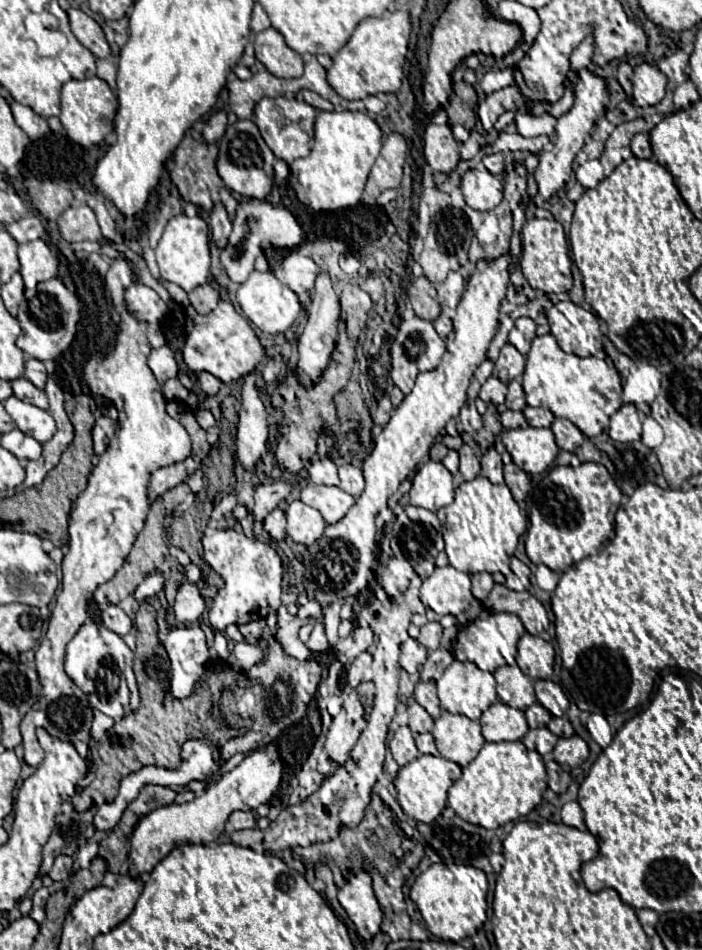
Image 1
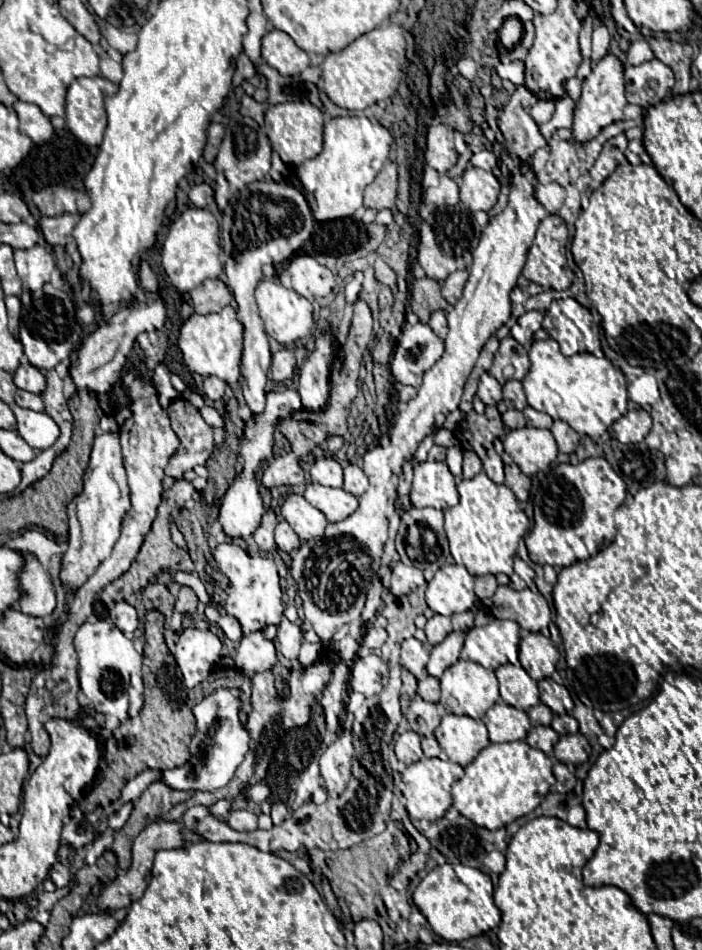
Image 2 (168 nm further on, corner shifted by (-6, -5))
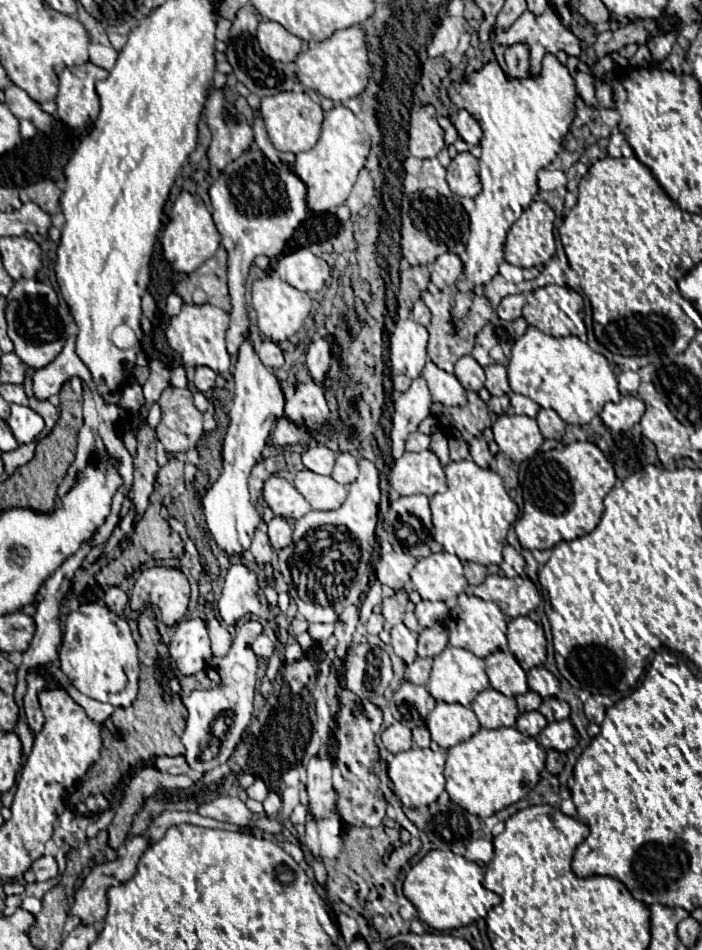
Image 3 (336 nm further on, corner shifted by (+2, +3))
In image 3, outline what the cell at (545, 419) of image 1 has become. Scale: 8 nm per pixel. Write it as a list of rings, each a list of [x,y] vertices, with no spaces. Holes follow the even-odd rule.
[[[509,393],[509,399],[511,399],[511,406],[507,411],[507,414],[512,415],[527,415],[527,417],[535,417],[539,413],[539,405],[535,401],[531,401],[529,397],[525,395],[517,395],[517,393]]]

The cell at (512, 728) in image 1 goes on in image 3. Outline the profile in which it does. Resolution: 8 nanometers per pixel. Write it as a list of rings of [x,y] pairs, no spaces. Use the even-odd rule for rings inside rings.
[[[495,689],[481,691],[475,701],[471,703],[479,723],[483,729],[499,729],[499,727],[515,727],[519,717],[517,703],[513,697],[505,697]]]

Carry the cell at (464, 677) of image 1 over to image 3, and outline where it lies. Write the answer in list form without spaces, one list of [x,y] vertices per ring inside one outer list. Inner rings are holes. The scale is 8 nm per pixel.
[[[447,647],[443,653],[439,653],[433,659],[433,671],[431,679],[427,683],[427,691],[437,699],[445,703],[461,703],[463,707],[469,707],[479,695],[479,691],[485,691],[489,687],[489,679],[485,673],[485,661],[475,657],[467,649],[457,649],[457,647]]]

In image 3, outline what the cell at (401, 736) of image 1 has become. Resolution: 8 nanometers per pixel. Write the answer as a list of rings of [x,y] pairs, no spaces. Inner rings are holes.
[[[399,721],[389,725],[383,735],[383,745],[387,751],[391,753],[401,753],[401,751],[409,751],[413,747],[413,739],[411,739],[411,731],[407,727],[403,727]]]

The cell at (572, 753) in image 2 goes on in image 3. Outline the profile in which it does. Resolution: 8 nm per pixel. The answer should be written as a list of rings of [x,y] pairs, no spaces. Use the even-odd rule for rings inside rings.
[[[569,719],[565,721],[553,721],[549,723],[541,733],[539,733],[539,743],[545,747],[545,749],[555,749],[555,751],[569,751],[577,745],[579,741],[579,733],[577,729],[573,727],[573,723]]]

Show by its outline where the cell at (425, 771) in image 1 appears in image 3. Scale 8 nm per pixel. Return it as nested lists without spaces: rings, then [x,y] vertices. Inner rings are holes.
[[[415,747],[415,749],[403,751],[403,753],[391,753],[387,749],[380,749],[380,764],[386,768],[386,771],[380,771],[381,786],[385,785],[392,789],[392,792],[401,799],[401,803],[405,807],[431,805],[445,791],[445,779],[443,779],[445,753],[443,751],[431,751],[431,749]],[[388,764],[389,778],[387,777]]]

